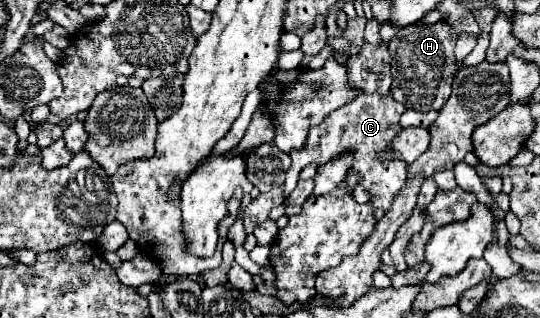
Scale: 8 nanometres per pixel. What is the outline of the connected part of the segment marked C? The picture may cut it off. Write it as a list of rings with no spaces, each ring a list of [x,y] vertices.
[[[359,93],[349,105],[343,105],[337,111],[333,111],[331,115],[327,115],[321,125],[317,125],[309,131],[305,149],[291,153],[291,167],[287,171],[287,179],[283,185],[285,199],[289,197],[295,183],[299,181],[299,173],[305,165],[309,165],[309,163],[321,165],[321,163],[327,163],[327,161],[339,157],[345,151],[349,151],[353,155],[353,167],[349,169],[349,173],[359,175],[359,183],[371,193],[373,207],[381,207],[383,211],[389,211],[393,197],[405,185],[407,165],[397,159],[381,161],[379,155],[391,145],[393,137],[401,133],[399,117],[403,113],[405,113],[405,107],[401,103],[397,103],[391,95],[381,97],[381,95],[373,95],[373,93],[371,95]]]

